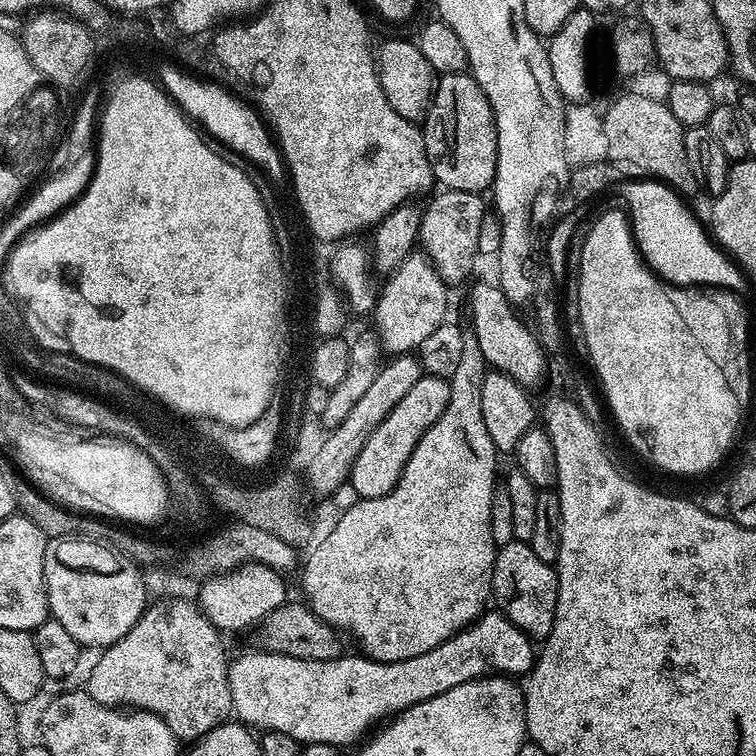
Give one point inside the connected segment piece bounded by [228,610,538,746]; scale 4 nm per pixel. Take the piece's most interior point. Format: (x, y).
(332, 702)

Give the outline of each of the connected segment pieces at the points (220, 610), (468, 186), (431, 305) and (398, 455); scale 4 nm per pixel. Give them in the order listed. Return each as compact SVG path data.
M256 566L244 580L236 574L223 574L203 581L200 592L199 607L208 621L221 633L240 632L259 620L267 621L272 613L285 603L284 584L281 575L270 568Z
M467 71L446 72L435 81L422 131L437 185L479 193L491 189L496 173L496 123L482 86L478 86L471 74Z
M413 250L405 256L397 268L391 269L388 281L383 281L376 297L375 331L380 333L380 342L392 354L412 354L433 330L438 330L449 319L449 285L438 274L431 255L420 250Z
M425 374L421 376L418 382L414 382L414 390L410 390L410 394L406 394L406 398L402 398L402 402L398 402L398 406L394 406L394 410L390 410L386 419L377 428L373 429L369 437L366 438L356 461L352 464L350 485L352 484L353 490L357 492L355 495L359 499L378 498L396 488L398 478L402 474L410 454L414 454L414 446L418 446L422 434L426 434L428 427L434 422L438 422L440 415L448 409L449 402L450 383L445 377Z

